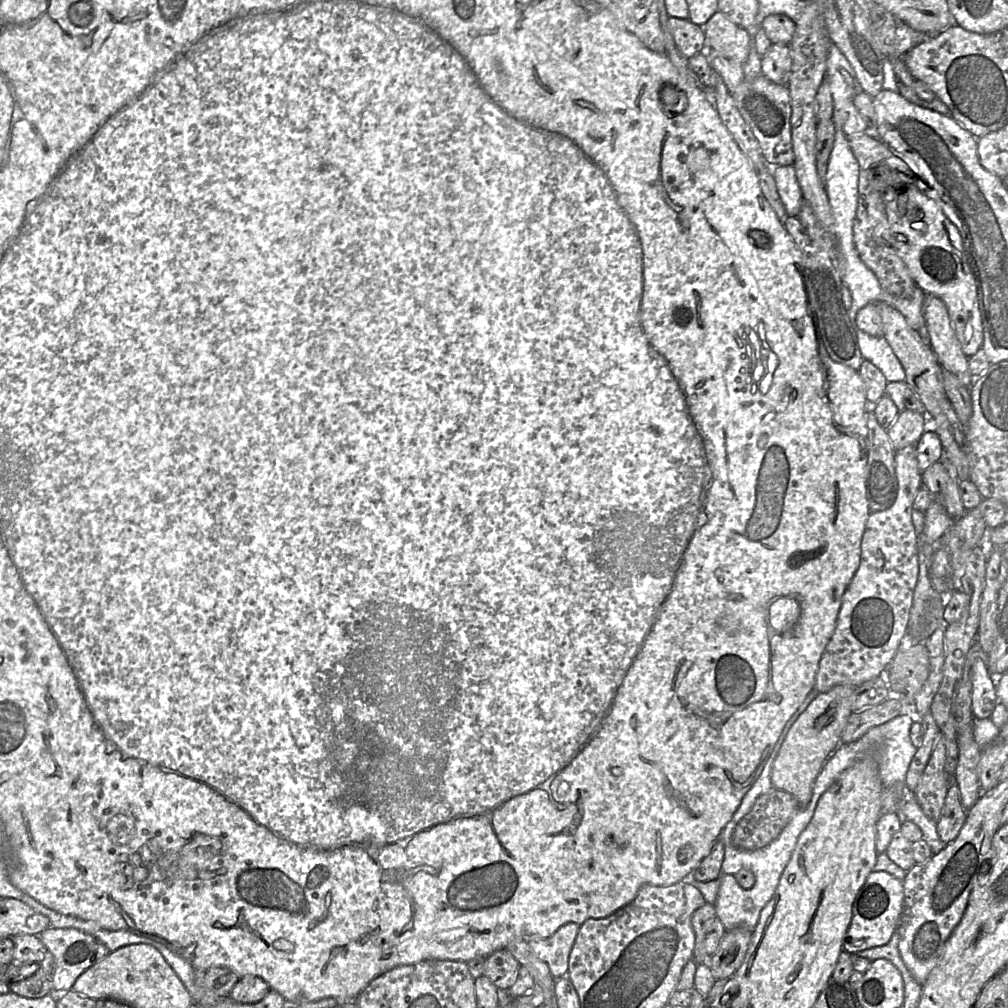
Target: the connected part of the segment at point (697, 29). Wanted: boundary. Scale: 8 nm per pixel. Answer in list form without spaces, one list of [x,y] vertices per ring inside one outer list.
[[[668,18],[668,28],[673,36],[677,48],[681,53],[690,58],[697,53],[705,52],[706,40],[702,26],[689,19]]]

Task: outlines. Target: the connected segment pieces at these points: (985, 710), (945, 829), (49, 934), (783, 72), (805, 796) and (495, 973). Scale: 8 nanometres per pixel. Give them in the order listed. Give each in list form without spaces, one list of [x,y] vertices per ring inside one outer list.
[[[977,658],[973,665],[972,713],[975,718],[990,718],[997,703],[996,678],[991,675],[982,658]]]
[[[951,782],[937,822],[937,832],[947,845],[959,835],[966,821],[967,812],[960,799],[960,790],[956,782]]]
[[[48,927],[39,937],[54,957],[51,988],[55,993],[69,991],[85,970],[109,953],[97,938],[74,928]]]
[[[773,44],[761,58],[761,74],[774,83],[788,85],[792,72],[790,46]]]
[[[840,685],[818,694],[793,723],[772,763],[772,786],[792,794],[800,808],[809,804],[818,775],[827,759],[841,744],[842,732],[852,714],[851,702],[855,687],[858,686]]]
[[[497,950],[486,957],[484,975],[501,992],[507,992],[517,976],[520,963],[507,950]]]

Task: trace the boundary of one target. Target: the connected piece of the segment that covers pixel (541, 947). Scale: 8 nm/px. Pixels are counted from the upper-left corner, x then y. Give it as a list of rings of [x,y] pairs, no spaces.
[[[569,922],[548,937],[531,935],[526,939],[534,954],[549,967],[555,979],[567,976],[569,955],[579,928],[580,924]]]

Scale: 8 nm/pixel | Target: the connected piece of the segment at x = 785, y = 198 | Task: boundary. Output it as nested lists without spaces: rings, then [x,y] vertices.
[[[793,165],[773,167],[772,176],[785,211],[797,217],[804,202]]]

